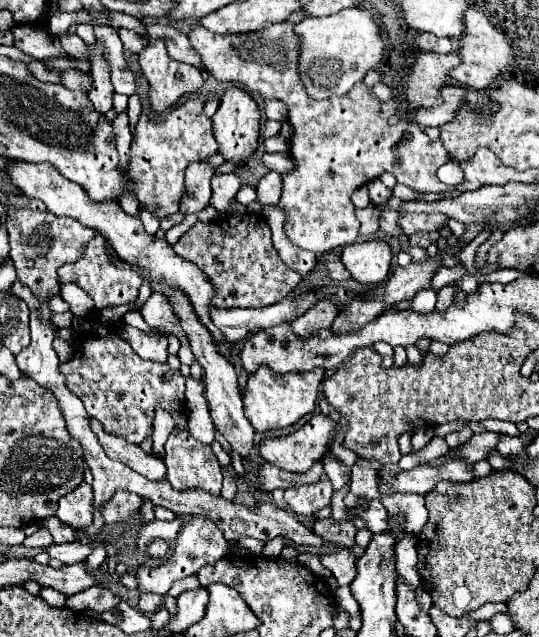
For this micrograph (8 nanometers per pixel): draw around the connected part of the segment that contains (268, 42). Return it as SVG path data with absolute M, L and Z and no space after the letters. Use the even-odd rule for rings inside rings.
M292 22L268 24L260 32L248 32L248 34L212 34L210 30L196 26L188 32L188 38L194 50L202 56L204 70L208 70L216 80L236 82L236 84L242 84L242 88L246 88L248 92L262 94L262 98L278 98L286 102L288 120L294 126L290 152L296 160L296 168L284 174L280 206L288 214L286 232L288 232L288 238L296 246L304 250L312 250L316 254L326 254L332 250L340 250L348 244L354 244L358 238L360 222L354 214L356 208L350 196L354 190L378 178L382 172L394 174L398 184L404 184L416 192L436 192L436 194L442 192L442 182L436 170L442 164L450 162L452 156L448 156L440 140L430 140L428 134L420 128L420 124L412 120L400 120L396 124L388 124L380 108L382 102L372 94L370 86L366 86L364 82L358 82L350 90L350 94L330 96L328 100L312 100L306 94L304 82L300 74L296 72L296 64L292 64L292 60L284 60L284 56L300 56L300 38L294 32Z

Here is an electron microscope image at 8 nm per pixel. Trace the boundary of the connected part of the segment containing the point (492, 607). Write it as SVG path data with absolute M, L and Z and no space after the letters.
M484 604L484 608L478 608L474 612L468 612L466 616L468 618L474 618L474 620L490 620L494 614L504 612L504 610L506 610L506 604Z

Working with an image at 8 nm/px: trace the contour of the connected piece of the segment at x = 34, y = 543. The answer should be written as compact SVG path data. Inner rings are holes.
M38 528L38 532L24 538L24 546L34 548L34 550L46 550L50 544L52 544L52 536L46 528Z

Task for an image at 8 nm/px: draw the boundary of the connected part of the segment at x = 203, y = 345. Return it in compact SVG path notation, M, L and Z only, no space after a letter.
M172 292L170 304L174 306L174 312L180 318L180 324L182 324L182 328L188 334L188 340L190 340L194 358L204 368L206 400L208 400L210 416L212 416L216 428L226 436L226 440L230 442L230 446L242 458L250 456L250 450L254 450L254 436L256 436L256 432L254 432L250 420L246 418L246 414L242 410L242 398L240 398L240 388L238 388L238 378L236 378L234 366L218 352L216 344L212 344L212 336L208 336L208 332L204 332L204 328L200 328L200 324L196 324L196 316L192 316L192 306L188 304L188 300L184 300L184 296L180 296L180 292Z

